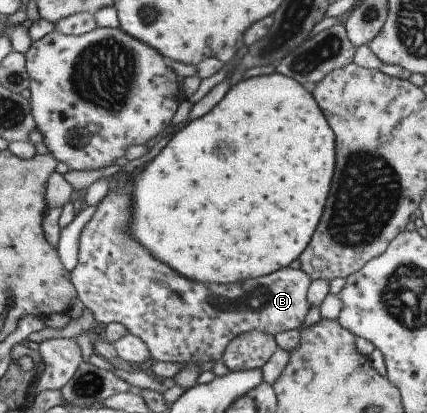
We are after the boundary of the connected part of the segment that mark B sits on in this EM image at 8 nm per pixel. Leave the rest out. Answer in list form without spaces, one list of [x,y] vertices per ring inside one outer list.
[[[122,180],[120,182],[120,185],[117,186],[116,189],[113,189],[112,191],[108,191],[108,195],[104,197],[102,203],[100,203],[100,208],[97,210],[97,213],[94,215],[94,218],[86,225],[86,228],[84,229],[84,232],[81,234],[81,241],[80,241],[80,250],[79,250],[79,263],[78,266],[74,269],[74,271],[71,272],[71,281],[73,282],[73,285],[75,286],[77,295],[79,299],[85,304],[85,307],[94,315],[94,318],[97,320],[98,324],[105,324],[108,326],[110,323],[122,323],[128,329],[129,334],[133,334],[134,336],[137,336],[139,339],[142,339],[148,347],[148,350],[151,352],[151,357],[156,362],[171,362],[171,363],[178,363],[184,364],[188,362],[198,362],[198,363],[208,363],[208,361],[214,361],[216,363],[223,360],[225,352],[227,351],[228,345],[241,334],[252,332],[253,330],[259,330],[262,332],[270,332],[271,335],[276,335],[277,333],[291,330],[291,329],[299,329],[304,322],[304,319],[306,318],[307,312],[309,311],[308,303],[306,303],[306,293],[308,291],[308,287],[312,281],[311,277],[307,275],[306,272],[300,269],[294,269],[294,267],[284,267],[283,269],[277,270],[274,274],[268,275],[264,278],[255,278],[247,280],[244,283],[232,283],[232,284],[208,284],[208,283],[201,283],[196,282],[190,279],[187,279],[186,277],[183,277],[181,274],[178,274],[176,271],[173,271],[171,268],[166,267],[166,265],[163,262],[160,262],[158,259],[155,259],[150,252],[148,252],[144,247],[141,247],[130,235],[129,235],[129,221],[131,220],[131,193],[133,192],[133,189],[130,193],[126,193],[126,187],[124,187],[124,181]]]

